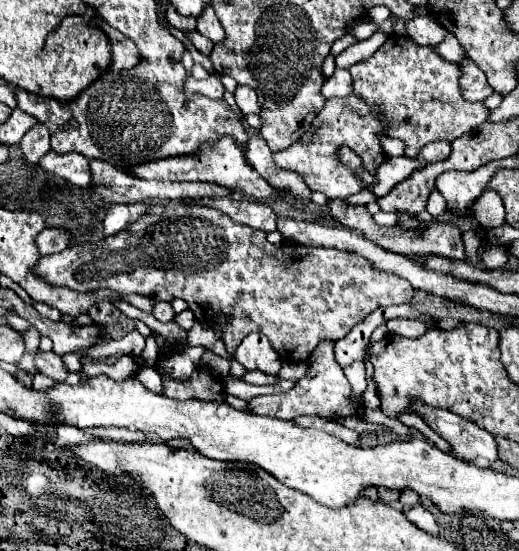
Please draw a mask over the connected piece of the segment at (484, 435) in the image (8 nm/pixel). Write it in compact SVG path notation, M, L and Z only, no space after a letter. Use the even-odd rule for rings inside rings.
M416 404L414 408L438 436L452 444L452 454L468 462L498 460L498 444L490 432L442 408L428 408L426 404Z

